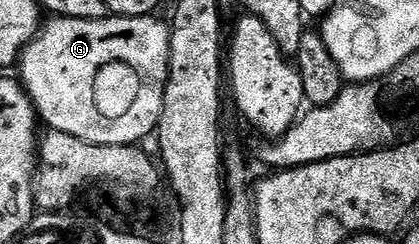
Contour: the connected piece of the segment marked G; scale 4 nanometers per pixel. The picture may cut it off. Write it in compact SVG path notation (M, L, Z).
M106 16L95 20L79 20L78 18L50 17L42 25L31 40L31 44L23 51L19 59L19 81L25 87L33 107L37 109L37 117L50 130L67 132L67 136L75 136L75 140L83 140L87 144L100 146L136 146L144 143L144 138L154 133L157 121L163 112L163 96L167 88L169 75L169 26L161 23L157 16L142 16L140 18L126 18L124 16Z

